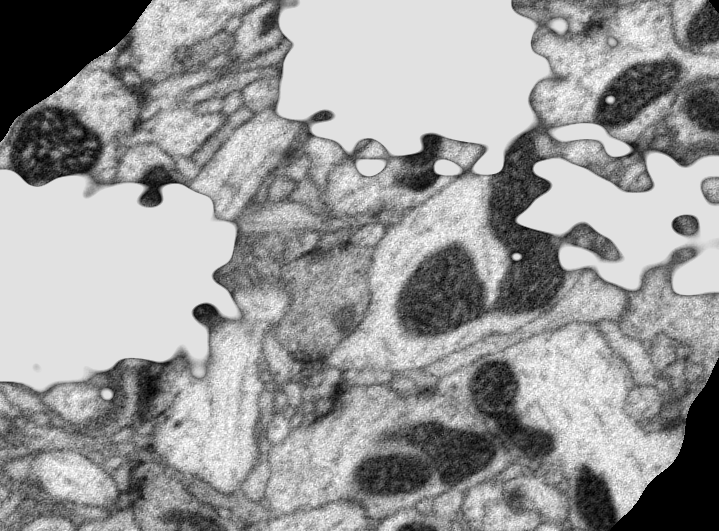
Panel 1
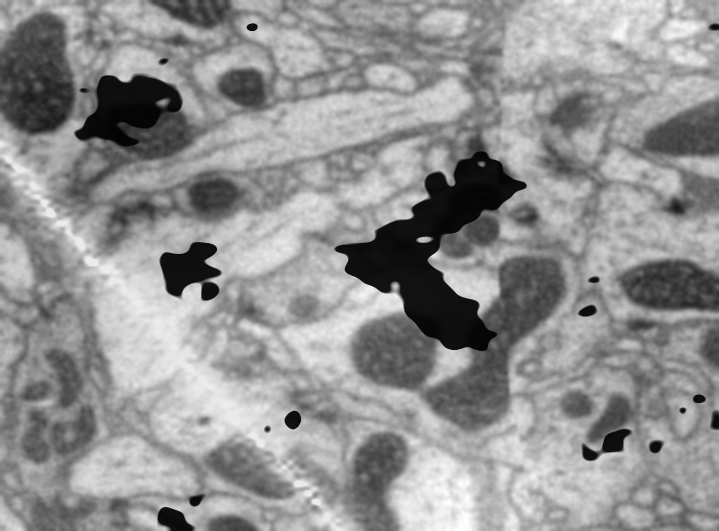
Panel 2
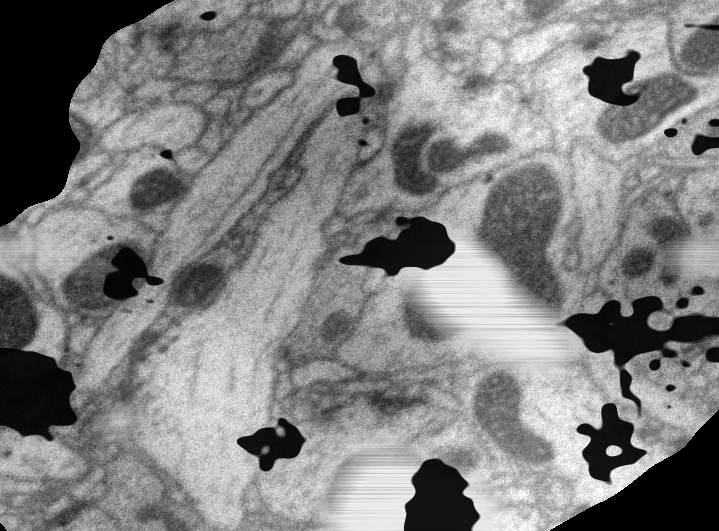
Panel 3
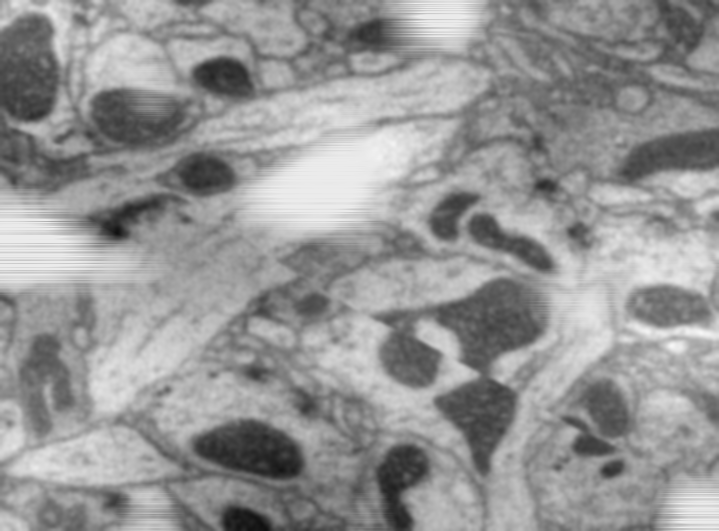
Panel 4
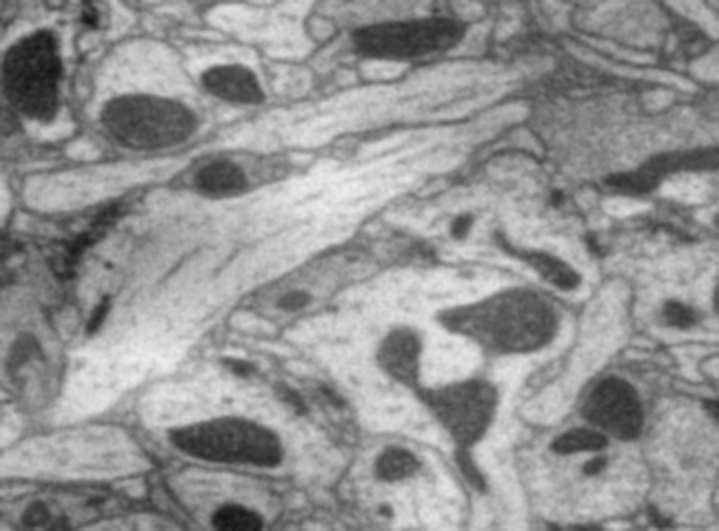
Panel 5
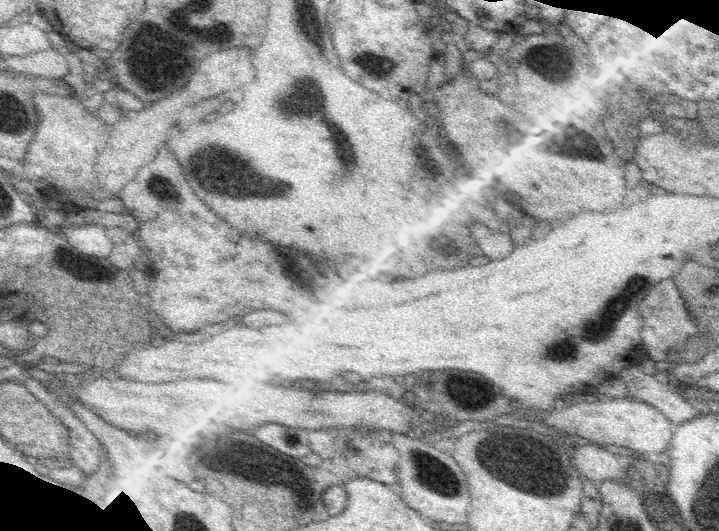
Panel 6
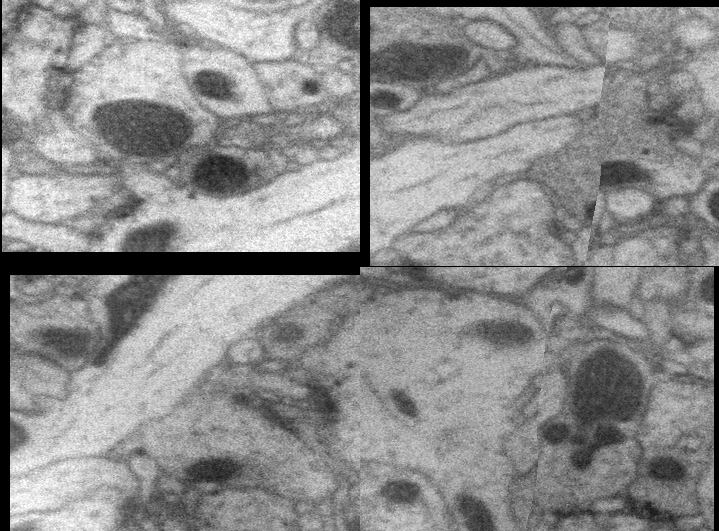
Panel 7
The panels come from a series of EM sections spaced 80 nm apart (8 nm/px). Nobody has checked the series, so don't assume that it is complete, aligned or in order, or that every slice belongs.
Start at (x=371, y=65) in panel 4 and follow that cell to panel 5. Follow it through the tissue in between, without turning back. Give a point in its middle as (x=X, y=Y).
(x=370, y=70)

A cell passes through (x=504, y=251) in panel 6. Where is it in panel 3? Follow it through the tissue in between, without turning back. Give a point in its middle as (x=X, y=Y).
(x=331, y=371)

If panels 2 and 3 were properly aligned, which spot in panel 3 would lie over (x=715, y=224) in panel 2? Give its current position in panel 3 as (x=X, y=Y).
(x=638, y=31)

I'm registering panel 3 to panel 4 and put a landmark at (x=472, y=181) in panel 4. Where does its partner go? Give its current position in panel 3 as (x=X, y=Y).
(x=412, y=127)

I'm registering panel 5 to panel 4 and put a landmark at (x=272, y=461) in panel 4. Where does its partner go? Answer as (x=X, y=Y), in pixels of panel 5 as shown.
(x=259, y=455)

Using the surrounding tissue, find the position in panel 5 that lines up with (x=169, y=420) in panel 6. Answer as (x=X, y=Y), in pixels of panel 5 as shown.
(x=491, y=67)

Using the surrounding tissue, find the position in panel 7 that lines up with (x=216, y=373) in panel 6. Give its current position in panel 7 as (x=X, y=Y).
(x=467, y=151)

